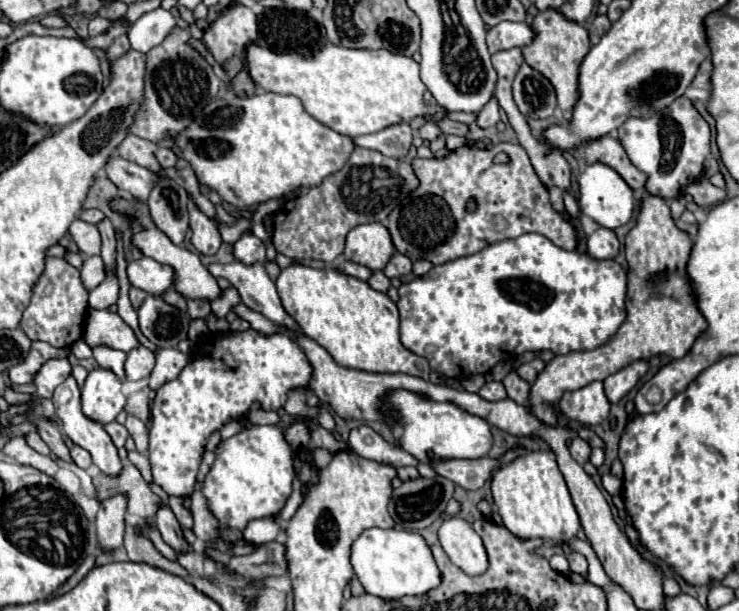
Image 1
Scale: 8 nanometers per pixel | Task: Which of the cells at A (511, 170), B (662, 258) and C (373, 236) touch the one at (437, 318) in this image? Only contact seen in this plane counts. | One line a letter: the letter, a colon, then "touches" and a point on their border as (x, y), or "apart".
A: touches (547, 238)
B: touches (614, 332)
C: apart

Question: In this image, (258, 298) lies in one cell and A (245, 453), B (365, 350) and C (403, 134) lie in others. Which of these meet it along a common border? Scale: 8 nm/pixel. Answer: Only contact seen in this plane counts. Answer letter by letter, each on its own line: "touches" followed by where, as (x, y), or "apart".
A: apart
B: touches (285, 309)
C: apart

